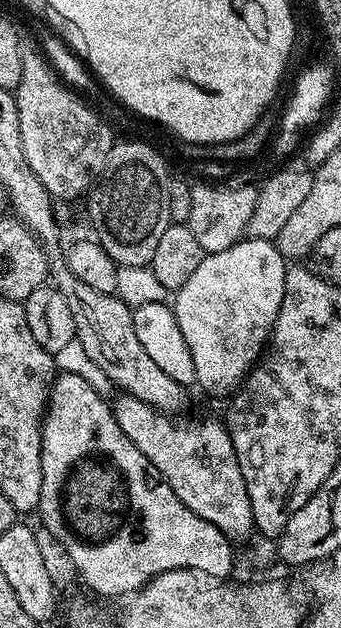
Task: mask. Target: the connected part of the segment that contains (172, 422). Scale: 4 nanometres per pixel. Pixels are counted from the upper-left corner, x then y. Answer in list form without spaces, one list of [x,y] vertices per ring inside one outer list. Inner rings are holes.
[[[128,393],[119,395],[113,401],[113,408],[115,422],[124,435],[145,459],[149,459],[149,463],[153,463],[189,511],[213,523],[213,527],[220,529],[232,542],[238,543],[247,532],[252,532],[255,520],[241,475],[241,463],[237,463],[233,439],[222,420],[182,425],[174,416],[154,409],[149,403],[141,403],[141,399]]]

